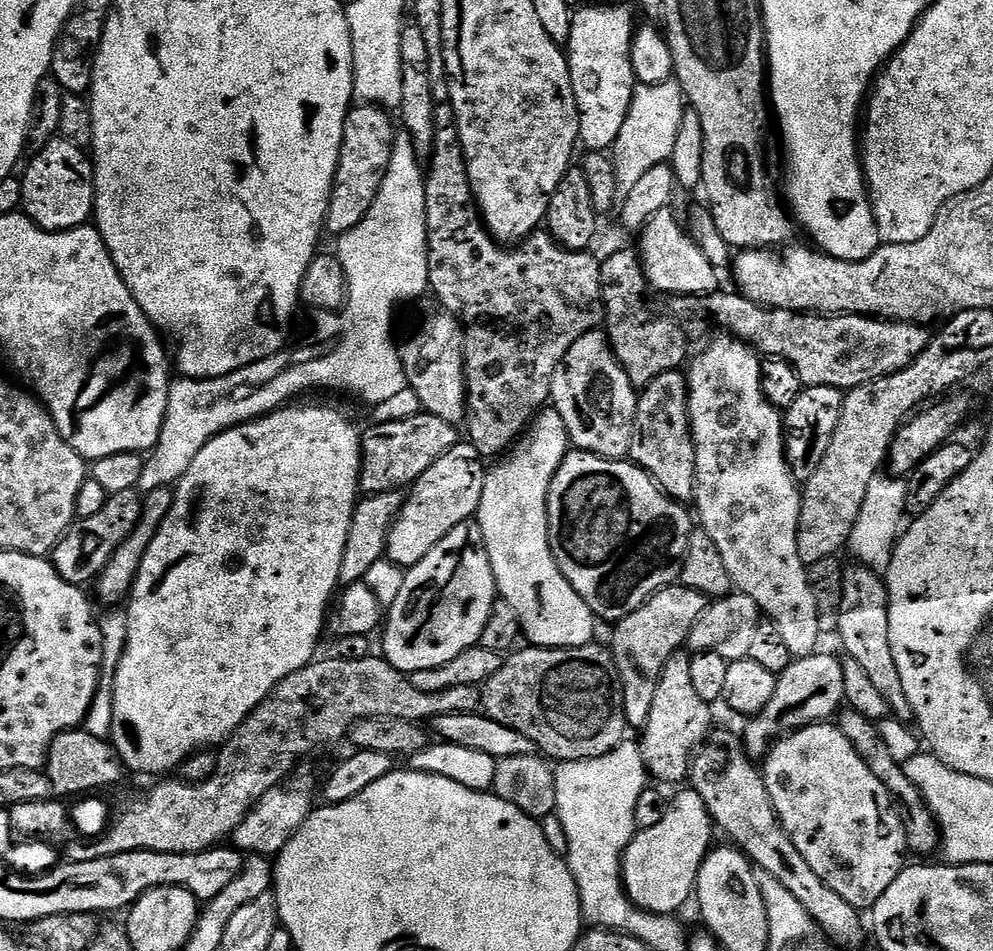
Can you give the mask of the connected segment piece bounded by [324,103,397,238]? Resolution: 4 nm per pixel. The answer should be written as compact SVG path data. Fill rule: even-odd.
M357 103L348 110L348 117L342 130L342 150L338 158L338 170L334 174L334 186L328 199L328 216L324 219L325 229L329 233L332 231L333 237L339 238L354 230L354 226L358 226L358 222L366 218L370 206L374 206L374 198L378 198L380 183L384 181L384 171L390 166L392 148L396 144L397 129L392 128L392 120L387 115L391 116L378 104Z

